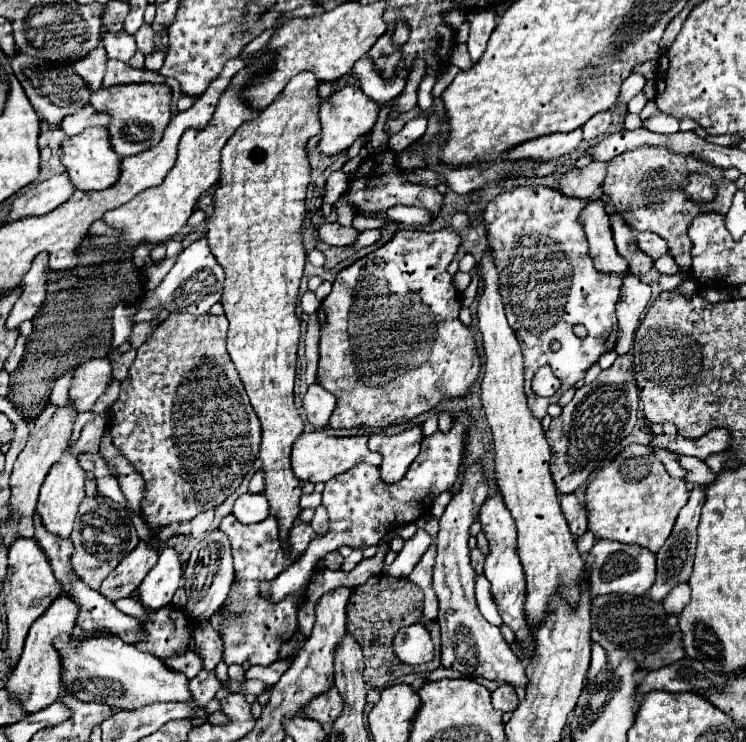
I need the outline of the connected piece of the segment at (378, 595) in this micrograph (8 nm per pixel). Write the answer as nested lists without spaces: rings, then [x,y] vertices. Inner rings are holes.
[[[373,576],[369,582],[355,586],[347,604],[347,630],[353,634],[363,648],[365,668],[381,668],[389,666],[389,662],[399,664],[399,660],[391,652],[391,638],[403,626],[415,624],[421,618],[423,610],[423,592],[419,586],[411,584],[407,578],[389,578],[389,576]]]

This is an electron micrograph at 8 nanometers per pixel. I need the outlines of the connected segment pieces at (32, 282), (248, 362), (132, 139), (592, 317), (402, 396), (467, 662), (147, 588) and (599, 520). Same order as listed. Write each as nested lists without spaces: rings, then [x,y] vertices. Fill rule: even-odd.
[[[41,252],[33,260],[31,270],[25,274],[25,278],[21,282],[23,294],[15,302],[15,306],[7,318],[9,328],[19,328],[21,322],[31,320],[39,312],[39,308],[47,296],[47,268],[49,268],[47,264],[49,264],[47,252]]]
[[[301,72],[297,74],[289,86],[285,86],[285,90],[265,108],[261,110],[259,118],[253,118],[253,120],[247,120],[243,122],[235,134],[229,138],[229,142],[225,144],[225,148],[221,150],[221,176],[219,180],[231,180],[231,182],[221,182],[221,184],[231,184],[231,204],[227,206],[215,206],[213,212],[207,216],[205,224],[209,226],[207,230],[207,242],[209,242],[209,248],[213,252],[213,256],[217,258],[217,262],[221,264],[223,272],[225,272],[225,288],[223,288],[223,296],[221,296],[221,302],[223,302],[223,308],[225,308],[225,316],[229,320],[229,338],[227,338],[227,350],[231,354],[231,360],[235,362],[237,366],[237,372],[241,376],[241,382],[245,386],[245,392],[251,400],[251,406],[261,422],[261,430],[263,430],[263,438],[261,438],[261,448],[259,448],[259,460],[263,464],[263,478],[265,478],[265,490],[263,494],[267,496],[269,500],[269,514],[277,518],[279,522],[279,538],[281,538],[281,548],[283,550],[289,550],[289,532],[293,528],[293,522],[297,520],[301,508],[299,508],[299,498],[301,498],[301,482],[299,478],[295,478],[293,470],[291,470],[291,446],[293,442],[301,436],[303,432],[303,420],[295,408],[295,400],[293,400],[293,380],[295,380],[295,360],[297,360],[297,344],[299,344],[299,320],[295,316],[295,302],[297,302],[297,294],[299,294],[299,282],[301,282],[301,276],[303,276],[303,264],[305,264],[305,248],[303,248],[303,240],[301,240],[301,224],[303,224],[303,216],[305,216],[305,192],[307,192],[307,186],[309,186],[309,160],[307,160],[307,152],[303,150],[305,148],[305,142],[315,136],[319,132],[319,102],[321,102],[321,96],[319,96],[319,80],[313,72]]]
[[[123,84],[109,86],[93,92],[91,106],[95,110],[103,110],[111,114],[111,122],[107,126],[111,134],[113,150],[121,156],[135,156],[143,150],[149,150],[161,142],[161,136],[171,122],[171,88],[167,84]]]
[[[527,186],[515,188],[511,192],[499,194],[491,200],[485,208],[485,226],[489,246],[493,250],[495,266],[499,270],[501,280],[501,296],[505,302],[505,314],[513,330],[517,330],[517,340],[523,350],[525,358],[525,394],[531,406],[537,406],[537,418],[541,420],[547,414],[549,402],[557,402],[571,386],[585,378],[585,372],[597,358],[615,348],[617,340],[617,318],[615,318],[615,304],[619,300],[621,278],[617,274],[605,274],[595,270],[589,254],[587,254],[587,240],[583,228],[579,226],[579,210],[583,208],[583,200],[569,198],[555,188],[547,186]],[[573,324],[583,324],[587,328],[585,338],[577,338],[571,332]],[[559,340],[561,350],[551,352],[549,342]],[[541,366],[549,366],[553,374],[561,380],[561,388],[551,398],[541,398],[531,390],[531,380]]]
[[[397,230],[393,234],[393,238],[389,242],[385,242],[381,248],[377,248],[375,252],[359,258],[351,266],[339,270],[339,274],[337,274],[337,278],[333,282],[331,294],[321,302],[321,306],[317,310],[317,318],[319,318],[319,326],[321,326],[317,382],[325,390],[329,390],[331,394],[335,394],[335,398],[337,398],[337,406],[335,406],[335,410],[331,414],[331,420],[329,420],[331,428],[357,428],[357,426],[385,428],[389,424],[401,424],[405,420],[411,420],[417,414],[423,414],[423,412],[435,408],[443,398],[455,398],[455,396],[467,394],[467,390],[473,386],[473,382],[479,376],[479,354],[477,354],[477,346],[475,346],[475,340],[473,340],[471,332],[459,320],[459,308],[462,306],[459,304],[461,302],[461,298],[459,297],[462,294],[458,290],[455,290],[453,278],[447,272],[447,266],[453,260],[459,242],[461,242],[461,238],[453,230],[445,230],[445,232]]]
[[[473,466],[473,468],[469,468],[465,472],[465,480],[463,480],[461,492],[453,496],[453,500],[445,508],[443,516],[439,518],[441,530],[439,530],[439,536],[437,536],[437,556],[435,556],[435,566],[433,566],[433,590],[435,590],[437,598],[439,598],[439,616],[437,616],[437,622],[441,626],[441,664],[445,668],[457,670],[457,672],[467,674],[467,676],[473,676],[473,672],[475,672],[477,676],[483,676],[483,678],[503,680],[503,682],[509,682],[513,686],[527,688],[529,680],[527,680],[523,662],[515,656],[515,652],[505,642],[505,638],[501,634],[501,628],[489,624],[481,616],[481,612],[477,608],[477,600],[475,600],[475,576],[477,574],[475,574],[475,570],[471,568],[471,562],[469,562],[467,540],[469,540],[469,526],[479,516],[479,508],[483,506],[485,498],[487,498],[487,484],[485,484],[485,480],[481,476],[479,466]]]
[[[165,548],[159,554],[159,562],[153,566],[153,570],[145,576],[145,580],[139,586],[141,604],[151,610],[171,604],[171,598],[179,588],[179,580],[181,580],[181,556],[177,548]]]
[[[627,446],[587,486],[589,530],[597,538],[639,544],[657,552],[671,534],[679,510],[687,504],[689,490],[683,478],[671,478],[649,446]]]

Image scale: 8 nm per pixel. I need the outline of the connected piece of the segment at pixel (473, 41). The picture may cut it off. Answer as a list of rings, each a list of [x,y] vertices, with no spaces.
[[[479,10],[479,12],[469,12],[467,14],[467,20],[471,22],[471,32],[469,32],[469,40],[467,40],[467,46],[469,46],[469,54],[471,54],[471,60],[475,60],[475,56],[479,56],[485,46],[487,46],[487,40],[491,36],[491,32],[495,30],[495,12],[491,10]]]

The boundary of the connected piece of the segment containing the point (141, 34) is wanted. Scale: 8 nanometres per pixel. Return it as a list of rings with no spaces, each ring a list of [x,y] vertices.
[[[143,24],[137,34],[135,34],[135,40],[137,40],[137,46],[139,50],[147,56],[155,50],[155,44],[153,44],[153,36],[155,36],[155,30],[149,26],[149,24]]]

